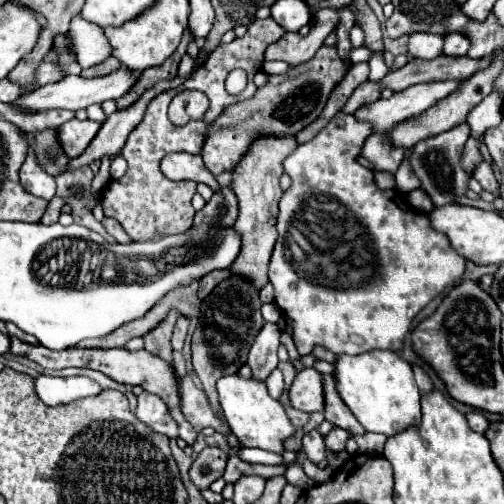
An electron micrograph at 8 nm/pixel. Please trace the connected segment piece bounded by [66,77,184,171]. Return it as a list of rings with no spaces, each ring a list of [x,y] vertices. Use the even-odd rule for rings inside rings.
[[[176,77],[172,81],[160,81],[154,89],[146,91],[134,105],[130,105],[128,109],[124,111],[116,111],[112,113],[106,123],[100,127],[100,131],[96,133],[96,137],[92,139],[92,143],[86,147],[86,151],[76,157],[76,159],[70,159],[68,163],[68,169],[66,171],[72,171],[72,169],[80,169],[84,165],[90,165],[92,161],[96,159],[102,159],[102,157],[110,157],[110,155],[116,155],[122,147],[124,147],[124,141],[128,139],[130,131],[138,125],[138,121],[144,117],[144,109],[148,105],[148,101],[166,91],[166,89],[172,89],[172,87],[178,87],[182,85],[184,79],[182,77]]]

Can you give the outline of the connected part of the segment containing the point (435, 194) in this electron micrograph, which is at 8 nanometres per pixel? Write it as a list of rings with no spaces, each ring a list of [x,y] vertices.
[[[462,123],[450,131],[424,139],[412,147],[412,153],[408,157],[410,167],[412,167],[414,175],[420,179],[420,189],[432,199],[434,207],[456,203],[456,197],[464,197],[464,193],[468,189],[468,181],[472,179],[472,175],[464,167],[460,167],[462,149],[464,149],[468,137],[470,137],[470,127],[468,127],[468,123]]]

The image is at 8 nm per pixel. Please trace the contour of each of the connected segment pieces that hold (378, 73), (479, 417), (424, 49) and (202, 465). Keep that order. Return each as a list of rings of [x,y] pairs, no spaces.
[[[372,51],[372,57],[370,57],[368,65],[370,65],[370,79],[372,81],[380,81],[388,73],[386,61],[384,61],[384,57],[382,57],[380,51]]]
[[[466,413],[466,419],[468,419],[468,425],[476,431],[476,433],[480,433],[480,435],[484,435],[486,433],[486,429],[488,429],[488,419],[482,415],[482,413]]]
[[[412,33],[408,41],[408,55],[416,59],[436,59],[442,53],[444,35]]]
[[[206,447],[190,465],[190,481],[198,489],[208,489],[212,481],[222,477],[224,465],[226,465],[228,453],[216,449],[216,447]]]

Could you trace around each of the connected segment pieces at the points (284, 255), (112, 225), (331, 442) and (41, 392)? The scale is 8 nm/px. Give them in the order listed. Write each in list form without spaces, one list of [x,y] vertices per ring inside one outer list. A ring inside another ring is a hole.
[[[338,111],[330,119],[330,123],[312,141],[308,141],[304,145],[298,145],[296,151],[284,161],[284,171],[292,177],[292,187],[280,199],[278,241],[276,241],[272,259],[270,259],[268,279],[274,285],[274,303],[278,303],[278,307],[282,309],[282,313],[294,325],[292,339],[294,339],[300,355],[308,355],[314,349],[314,345],[322,345],[322,347],[326,347],[332,353],[348,353],[348,355],[358,355],[358,353],[372,351],[372,349],[390,349],[390,351],[396,351],[396,353],[402,351],[404,337],[410,331],[410,321],[416,317],[416,313],[422,311],[446,287],[452,287],[458,279],[462,279],[462,275],[466,271],[466,259],[460,257],[456,253],[456,249],[452,249],[452,245],[450,245],[448,237],[444,237],[444,233],[438,233],[436,229],[432,229],[430,217],[426,213],[420,213],[420,211],[412,209],[404,201],[404,195],[400,195],[400,191],[396,191],[396,189],[380,191],[374,185],[372,171],[356,163],[356,157],[360,155],[360,149],[362,149],[366,137],[370,133],[372,131],[370,131],[370,125],[368,123],[356,121],[354,115],[346,115],[346,113]]]
[[[104,217],[104,221],[102,221],[102,225],[104,225],[104,229],[118,241],[118,243],[132,243],[132,239],[124,233],[124,227],[112,217]]]
[[[336,427],[336,429],[332,429],[328,435],[326,435],[326,447],[330,449],[330,451],[344,451],[344,445],[346,445],[346,439],[348,439],[350,435],[348,435],[348,431],[344,431],[344,429],[340,429],[340,427]]]
[[[40,375],[36,379],[36,395],[46,405],[64,405],[74,399],[98,395],[102,389],[88,377],[50,377]]]

